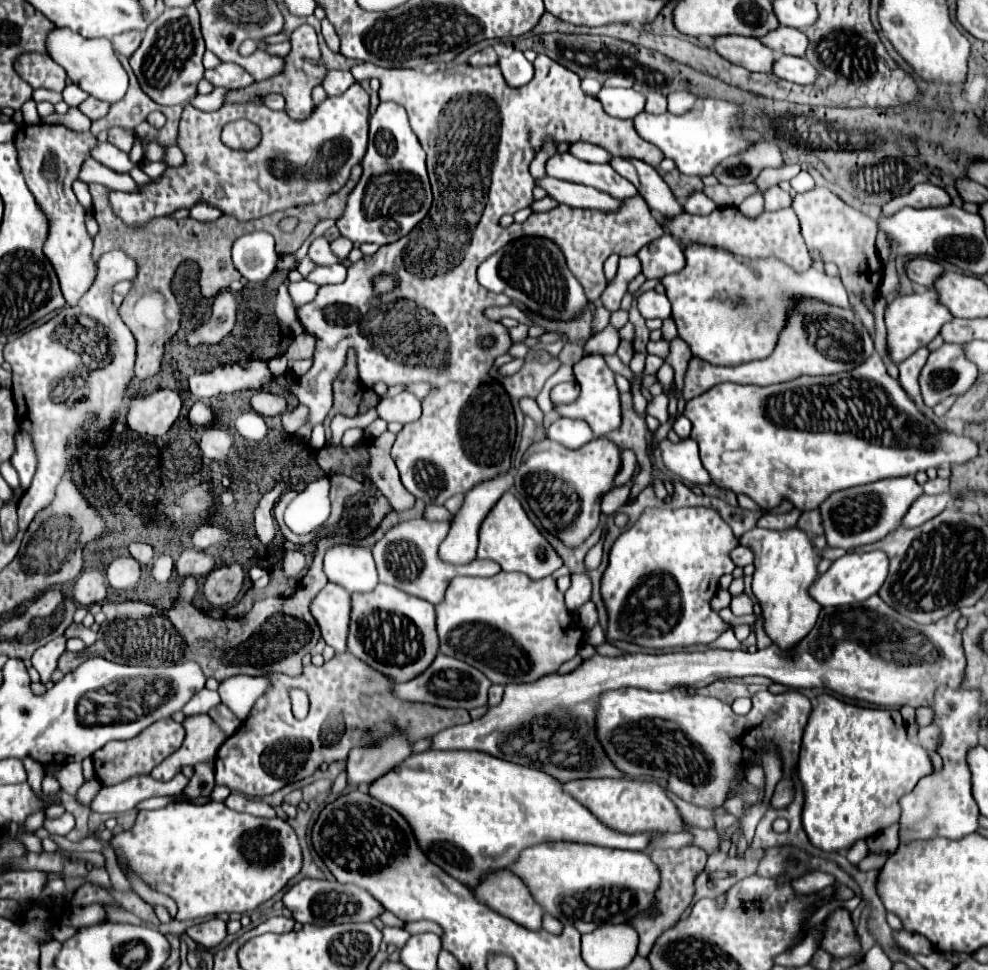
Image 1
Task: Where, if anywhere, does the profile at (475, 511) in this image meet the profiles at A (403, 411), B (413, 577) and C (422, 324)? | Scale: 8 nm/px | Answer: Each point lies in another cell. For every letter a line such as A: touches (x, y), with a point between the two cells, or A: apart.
A: apart
B: touches (449, 561)
C: touches (488, 480)

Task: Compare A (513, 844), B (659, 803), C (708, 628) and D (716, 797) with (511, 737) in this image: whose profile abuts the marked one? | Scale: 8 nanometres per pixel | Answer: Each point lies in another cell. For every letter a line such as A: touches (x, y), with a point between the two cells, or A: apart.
A: touches (502, 759)
B: touches (594, 778)
C: touches (663, 650)
D: touches (626, 687)

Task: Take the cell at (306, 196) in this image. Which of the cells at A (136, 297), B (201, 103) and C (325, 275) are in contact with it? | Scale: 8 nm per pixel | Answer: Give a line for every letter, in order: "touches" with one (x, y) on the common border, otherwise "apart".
A: touches (293, 207)
B: touches (205, 111)
C: apart

